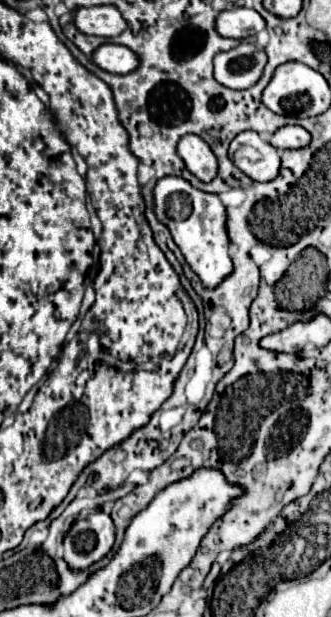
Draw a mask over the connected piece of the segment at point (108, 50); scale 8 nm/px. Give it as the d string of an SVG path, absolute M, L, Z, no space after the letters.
M102 44L94 52L94 62L112 74L130 74L140 64L138 56L128 46L120 44Z

